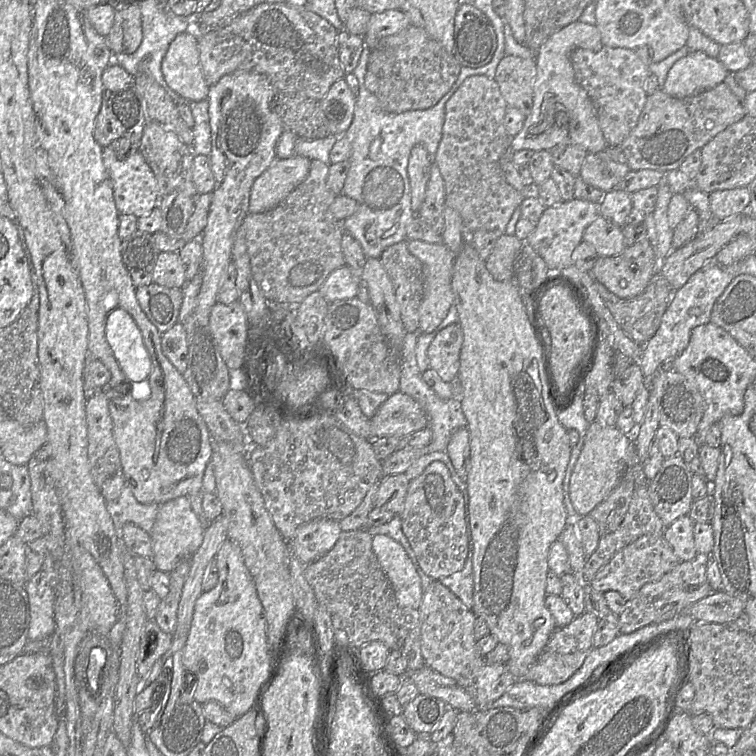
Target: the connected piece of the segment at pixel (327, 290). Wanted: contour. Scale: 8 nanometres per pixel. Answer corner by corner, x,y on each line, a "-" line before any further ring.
344,265
330,273
318,291
331,303
356,297
360,285
360,278

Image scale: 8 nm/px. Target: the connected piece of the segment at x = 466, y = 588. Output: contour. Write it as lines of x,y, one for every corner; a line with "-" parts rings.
470,526
466,528
468,538
468,553
463,568
446,577
439,579
439,582
450,589
466,606
468,610
473,607
474,579
473,579
473,542
471,539

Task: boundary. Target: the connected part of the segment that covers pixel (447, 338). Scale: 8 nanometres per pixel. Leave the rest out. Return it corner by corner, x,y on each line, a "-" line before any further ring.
453,323
440,330
428,347
429,368
444,382
451,383
457,378
462,343
460,324

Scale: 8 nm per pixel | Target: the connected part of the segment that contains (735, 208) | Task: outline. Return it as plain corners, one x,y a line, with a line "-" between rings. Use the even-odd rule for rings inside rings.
748,187
717,190
708,194
711,212
716,221
748,213
750,193

